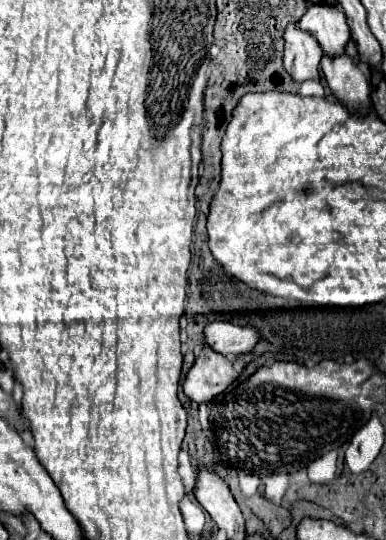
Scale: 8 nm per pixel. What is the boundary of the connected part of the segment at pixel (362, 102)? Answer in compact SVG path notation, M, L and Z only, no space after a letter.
M323 55L321 69L333 95L343 101L351 111L365 113L369 109L369 79L349 55L329 57Z

